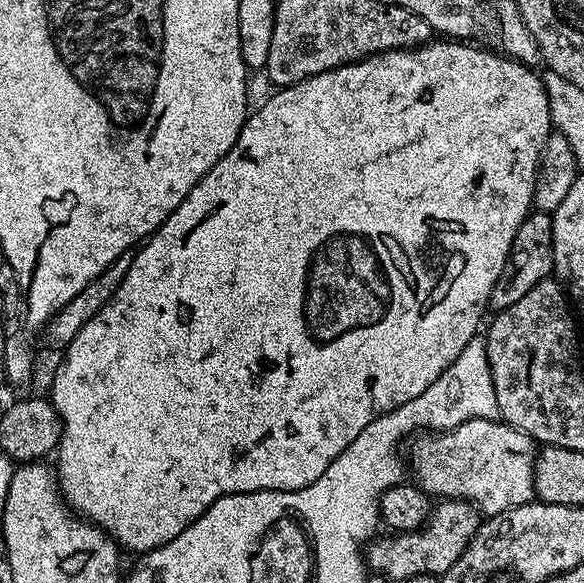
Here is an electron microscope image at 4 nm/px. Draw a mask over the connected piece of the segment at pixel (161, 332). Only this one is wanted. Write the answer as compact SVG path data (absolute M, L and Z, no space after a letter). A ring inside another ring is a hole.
M431 41L404 51L383 51L381 55L370 55L358 63L349 63L316 77L308 77L302 83L275 90L275 95L267 103L260 104L258 111L249 112L236 145L232 145L232 149L228 149L228 153L224 153L224 157L220 157L220 161L212 165L208 174L190 190L188 197L184 197L182 204L133 252L128 273L124 273L124 281L120 281L116 293L112 293L100 313L96 313L92 321L88 321L88 325L84 325L84 329L80 329L80 333L76 333L76 337L65 347L66 360L59 365L58 372L54 375L54 384L48 393L48 399L62 419L62 436L56 448L58 490L71 511L102 528L119 548L126 550L127 547L130 551L138 551L137 553L155 551L157 547L172 541L172 537L184 533L184 529L188 529L188 525L192 525L196 517L204 514L216 500L225 495L245 491L295 491L312 485L312 481L316 481L316 477L320 477L320 473L324 473L324 469L328 469L328 465L332 465L332 461L336 461L336 457L340 457L340 453L344 453L344 449L348 449L348 445L352 445L352 441L360 437L362 430L368 429L376 416L412 401L412 397L420 397L420 393L424 393L424 389L428 389L428 385L432 385L432 381L436 381L436 377L440 377L440 373L444 373L444 369L448 369L448 365L452 365L452 361L460 357L464 345L471 343L479 334L483 326L482 314L487 314L490 294L508 261L512 241L520 225L532 211L534 184L538 181L542 150L552 133L550 106L542 75L525 63L466 41L438 42L442 43Z

